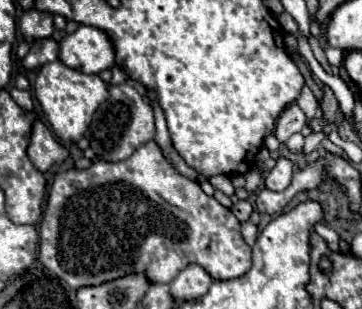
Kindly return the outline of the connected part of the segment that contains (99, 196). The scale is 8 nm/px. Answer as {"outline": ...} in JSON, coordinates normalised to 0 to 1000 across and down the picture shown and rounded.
{"outline":[[[409,460],[409,466],[387,472],[354,518],[337,518],[337,524],[320,524],[320,531],[265,524],[243,550],[188,550],[188,557],[160,563],[149,576],[144,608],[138,608],[127,686],[122,686],[122,706],[116,706],[116,725],[110,725],[110,803],[105,803],[110,848],[204,939],[232,932],[232,926],[293,919],[298,906],[326,906],[331,893],[359,893],[359,887],[398,887],[420,919],[464,919],[486,900],[486,880],[503,880],[519,854],[552,854],[591,906],[646,906],[646,900],[663,900],[674,880],[685,880],[685,867],[696,861],[691,822],[696,822],[696,803],[674,783],[674,770],[663,757],[657,706],[630,673],[619,673],[608,654],[597,654],[591,634],[564,628],[547,589],[530,589],[530,583],[497,570],[481,550],[481,537],[453,511],[453,498],[431,472],[431,460]]]}

